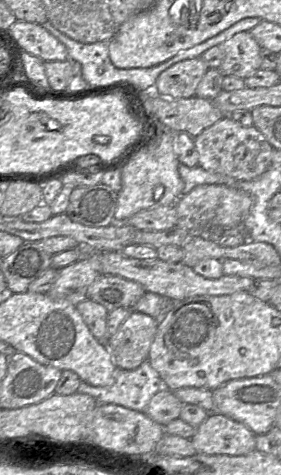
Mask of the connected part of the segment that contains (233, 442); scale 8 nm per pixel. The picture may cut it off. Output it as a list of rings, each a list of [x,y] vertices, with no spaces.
[[[209,413],[191,441],[197,453],[241,456],[256,450],[256,435],[243,423],[221,413]]]

